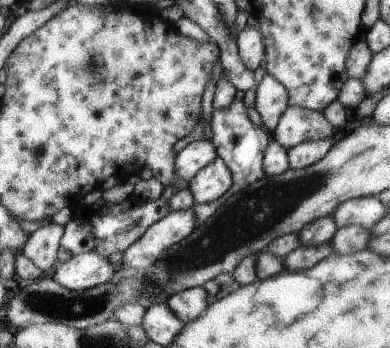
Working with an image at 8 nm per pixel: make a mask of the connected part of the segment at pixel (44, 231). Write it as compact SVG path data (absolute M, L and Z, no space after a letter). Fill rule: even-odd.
M45 224L30 233L20 253L30 259L41 271L47 271L53 265L59 264L57 252L63 232L62 225Z

